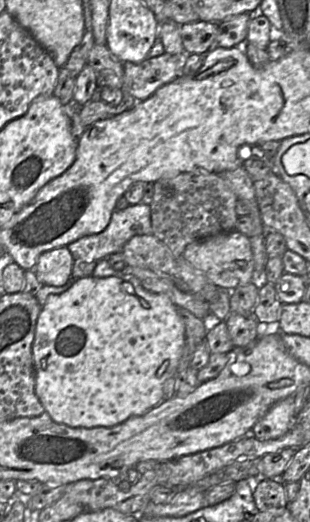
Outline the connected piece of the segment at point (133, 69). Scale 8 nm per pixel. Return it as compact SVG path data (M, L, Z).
M169 54L145 59L139 63L123 62L123 84L120 88L137 100L148 99L156 90L182 75L189 54Z

